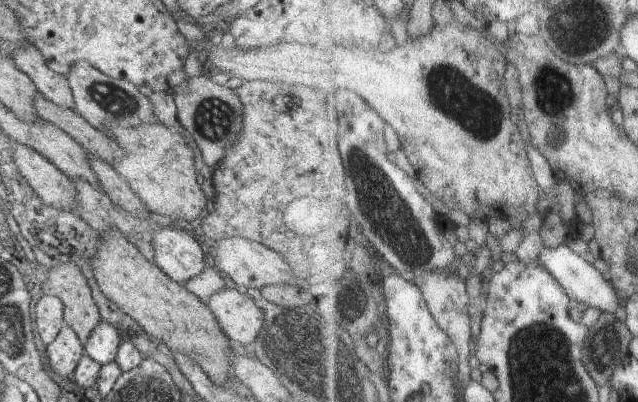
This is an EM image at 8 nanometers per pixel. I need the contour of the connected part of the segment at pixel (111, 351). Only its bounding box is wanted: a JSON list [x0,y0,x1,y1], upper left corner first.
[83,320,122,365]

